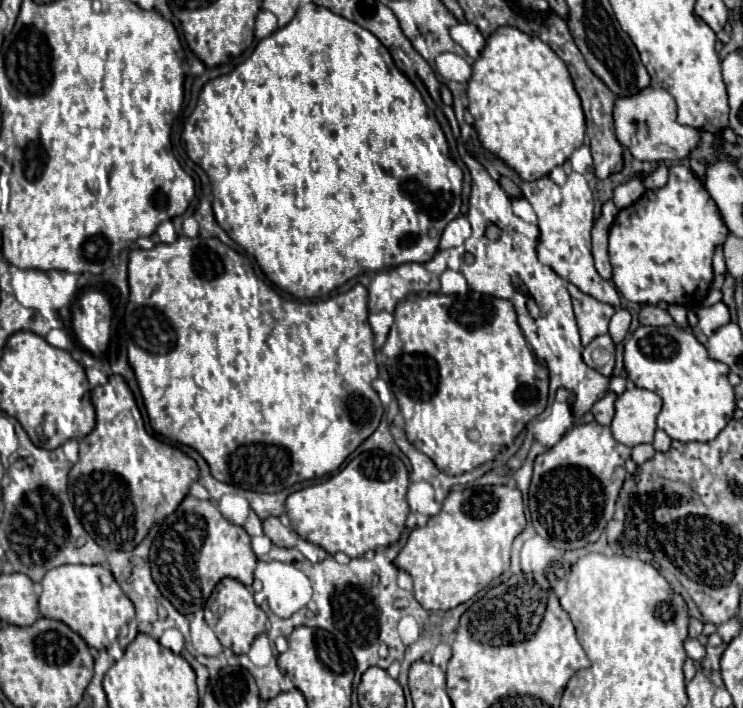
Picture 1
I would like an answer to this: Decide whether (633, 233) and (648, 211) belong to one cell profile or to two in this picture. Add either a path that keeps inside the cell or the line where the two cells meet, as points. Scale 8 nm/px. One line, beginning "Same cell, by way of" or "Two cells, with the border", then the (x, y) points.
Same cell, by way of (647, 220)

